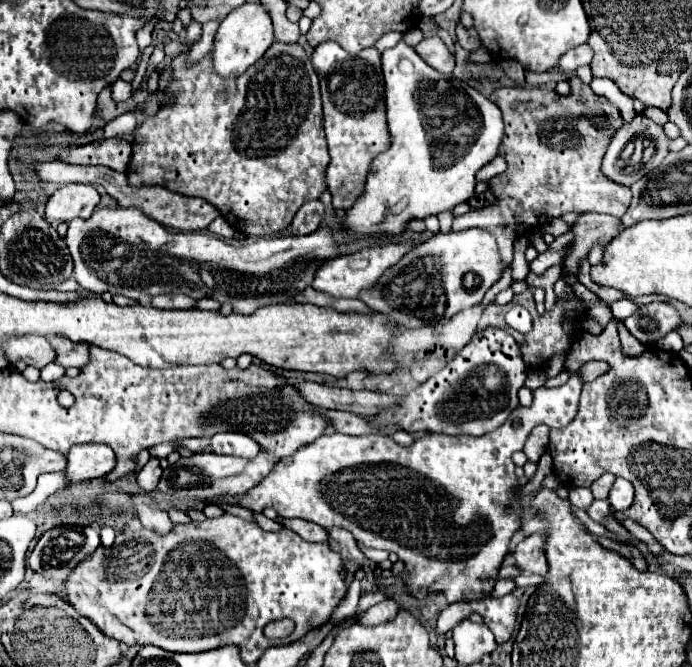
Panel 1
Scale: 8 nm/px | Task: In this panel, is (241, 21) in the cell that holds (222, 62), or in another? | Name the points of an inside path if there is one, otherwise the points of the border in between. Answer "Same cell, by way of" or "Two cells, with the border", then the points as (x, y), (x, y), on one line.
Same cell, by way of (221, 61)

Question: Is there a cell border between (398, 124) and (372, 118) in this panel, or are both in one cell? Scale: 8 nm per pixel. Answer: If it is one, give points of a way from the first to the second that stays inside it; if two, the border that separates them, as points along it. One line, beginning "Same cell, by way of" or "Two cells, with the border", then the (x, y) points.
Two cells, with the border (369, 174), (373, 159), (379, 153), (387, 151), (392, 143), (391, 133), (389, 133), (387, 125), (385, 81)

